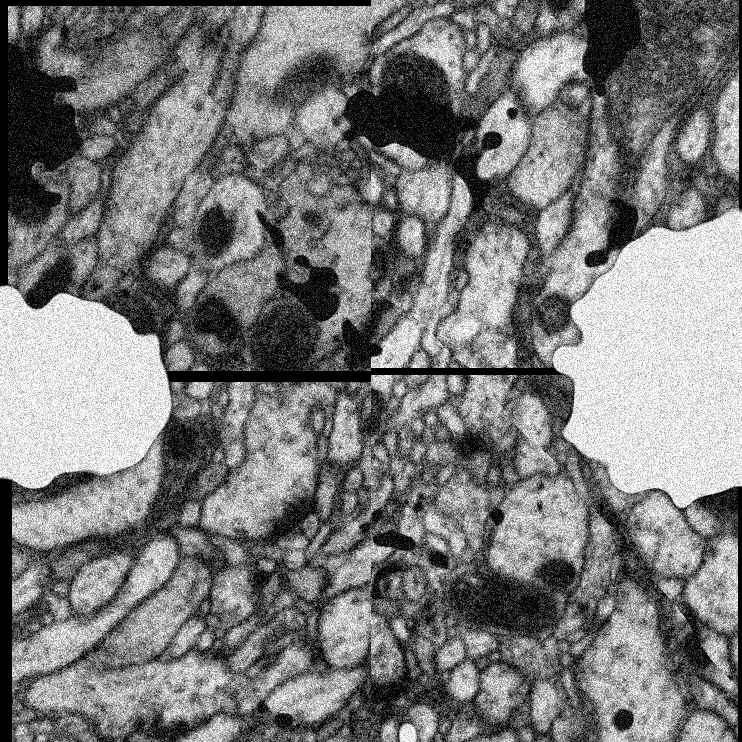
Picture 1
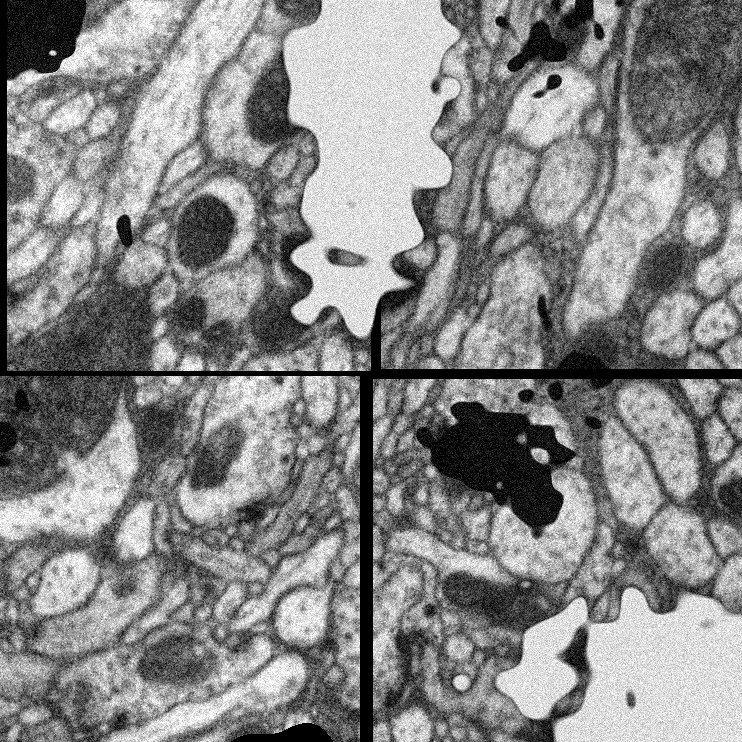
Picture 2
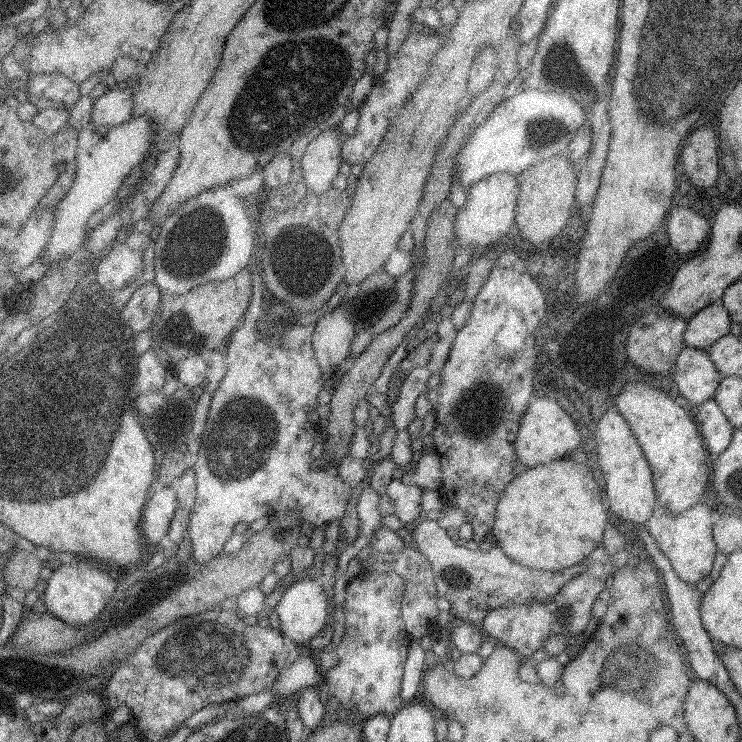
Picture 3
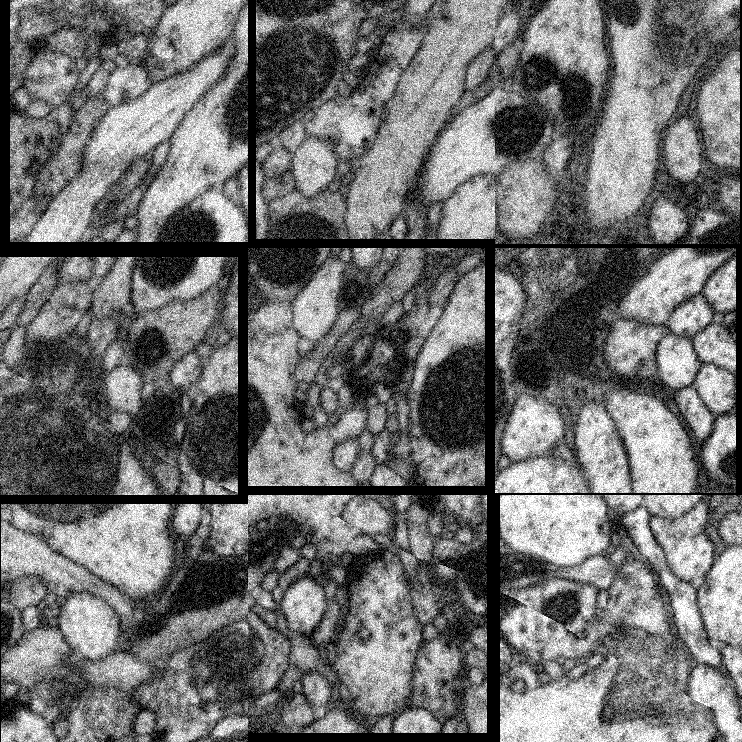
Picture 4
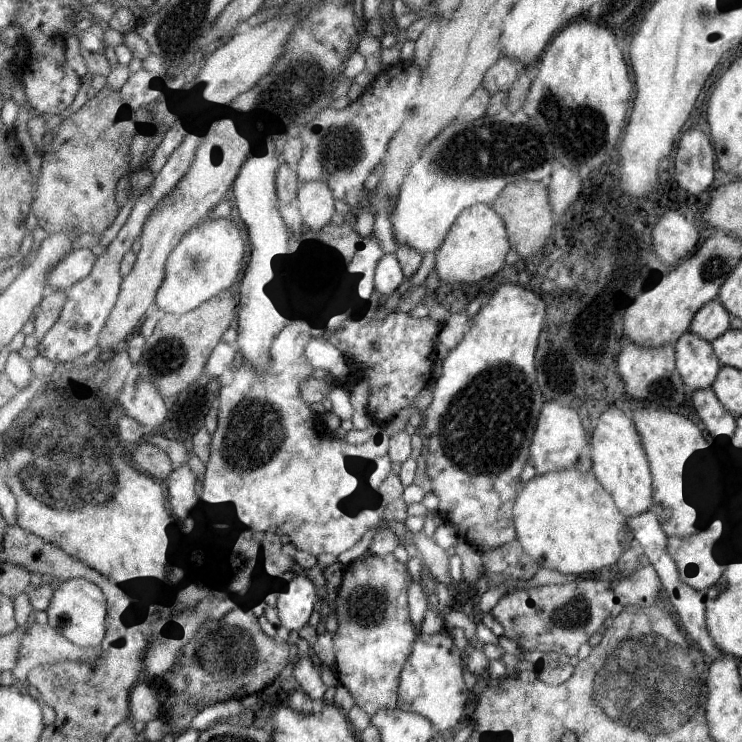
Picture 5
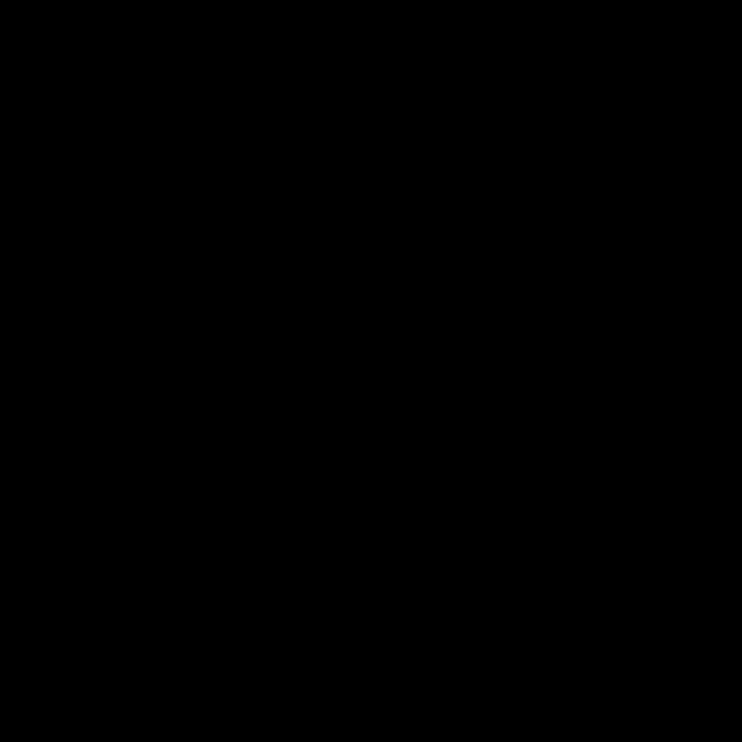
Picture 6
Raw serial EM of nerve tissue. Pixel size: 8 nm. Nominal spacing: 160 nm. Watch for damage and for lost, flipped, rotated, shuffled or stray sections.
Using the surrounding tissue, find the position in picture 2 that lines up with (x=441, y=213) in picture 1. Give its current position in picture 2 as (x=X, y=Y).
(x=463, y=222)

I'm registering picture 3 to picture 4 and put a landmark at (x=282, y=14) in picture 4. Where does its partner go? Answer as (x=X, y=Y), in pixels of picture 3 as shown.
(x=286, y=29)

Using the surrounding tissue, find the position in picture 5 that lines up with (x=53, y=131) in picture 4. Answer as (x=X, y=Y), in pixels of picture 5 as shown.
(x=55, y=143)

